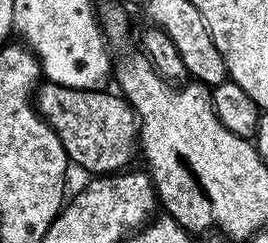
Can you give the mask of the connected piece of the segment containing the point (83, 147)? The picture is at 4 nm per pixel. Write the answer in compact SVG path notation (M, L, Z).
M44 80L36 87L34 105L36 110L50 124L50 128L62 140L62 148L68 154L68 161L73 167L81 166L85 175L99 176L115 174L133 165L132 157L138 154L140 123L127 98L119 93L107 94L107 89L83 90L82 88L66 88Z

